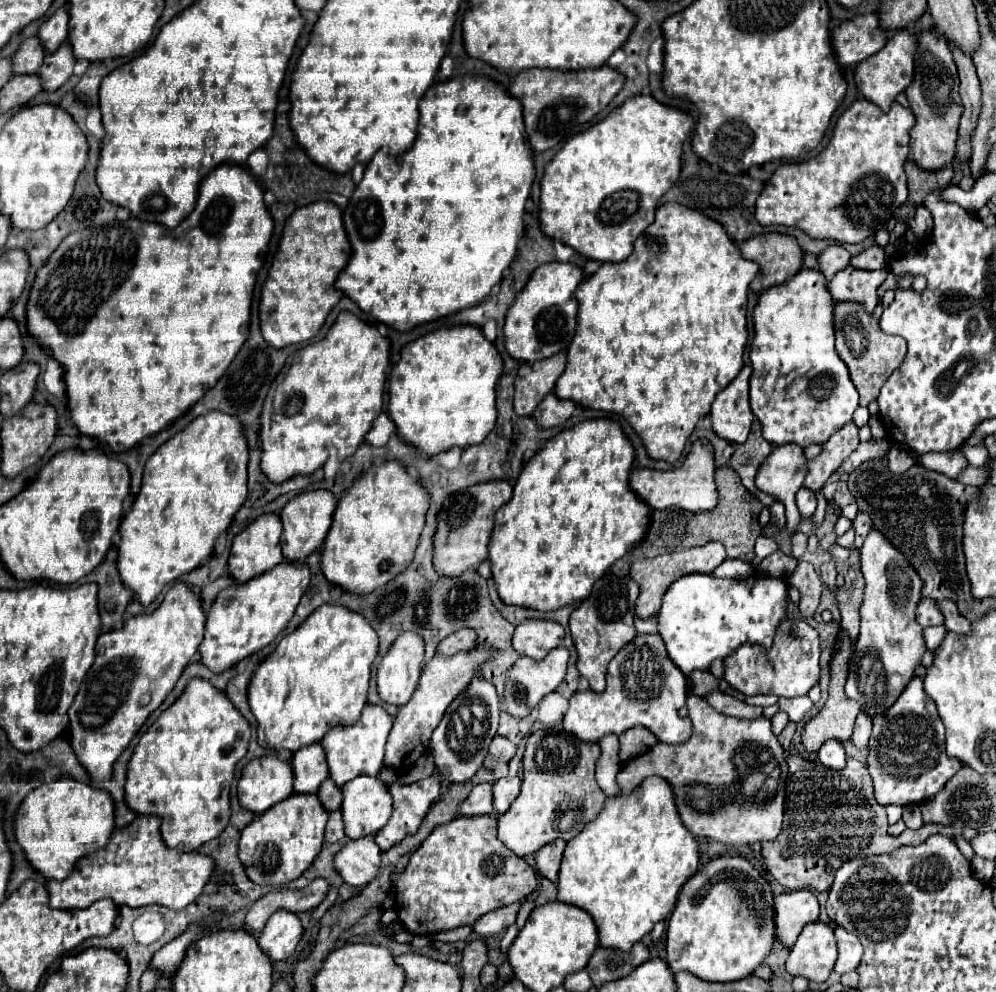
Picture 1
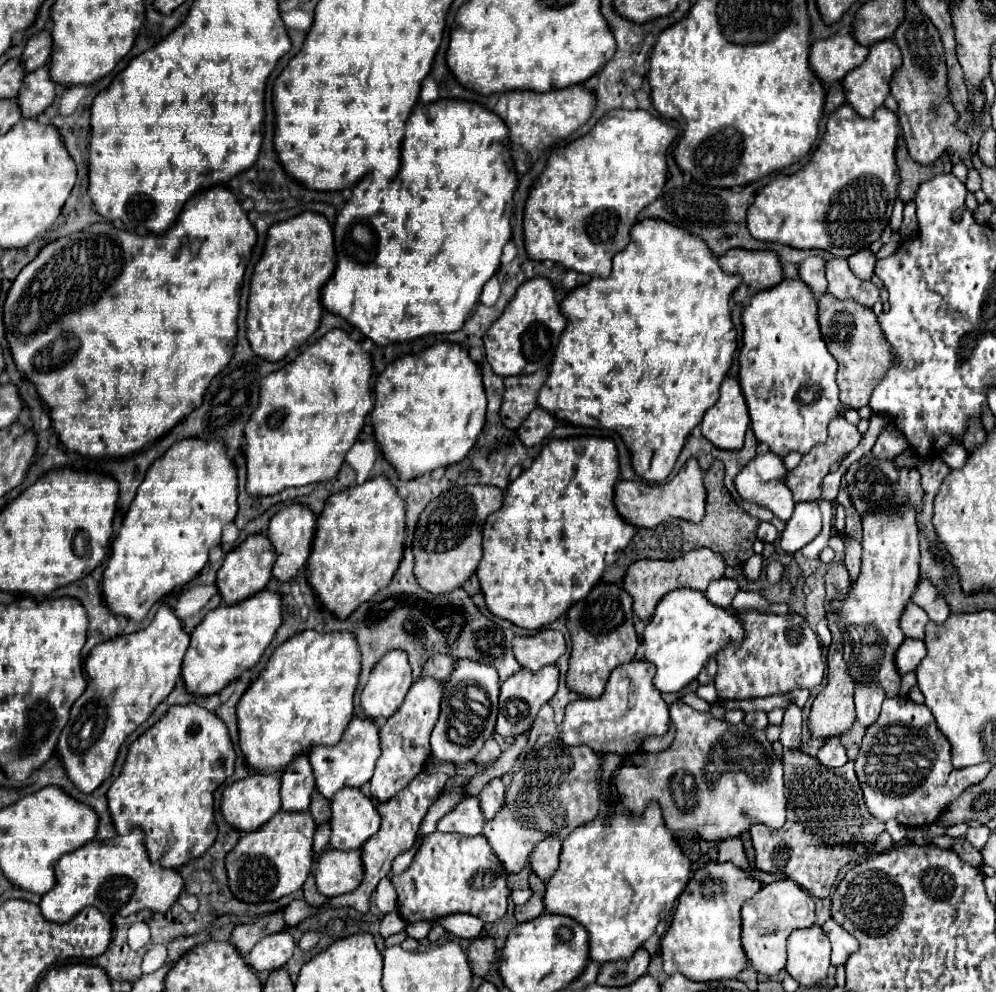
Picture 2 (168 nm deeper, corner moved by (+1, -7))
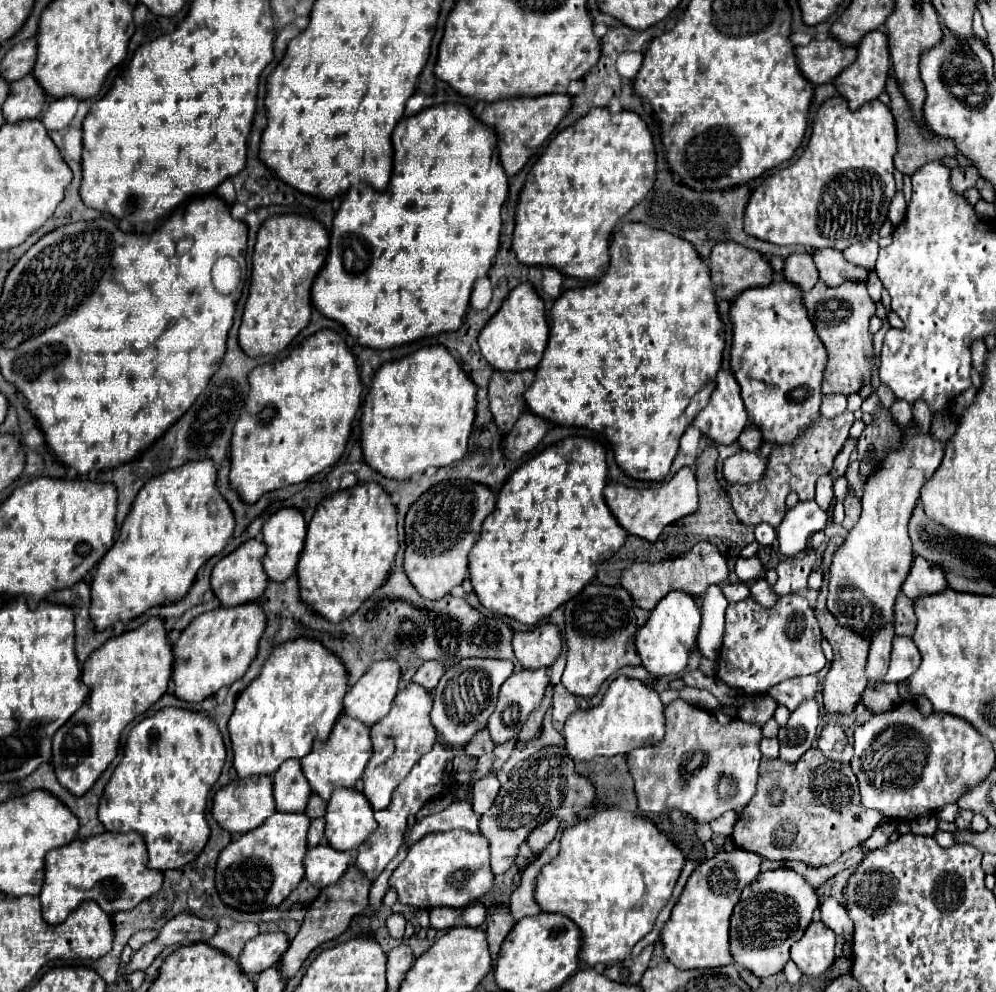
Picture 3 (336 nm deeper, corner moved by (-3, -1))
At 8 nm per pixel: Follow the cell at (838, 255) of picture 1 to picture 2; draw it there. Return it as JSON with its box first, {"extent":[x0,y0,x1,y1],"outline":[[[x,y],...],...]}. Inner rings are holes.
{"extent":[798,257,826,297],"outline":[[[808,257],[798,265],[798,279],[802,279],[814,293],[814,297],[822,297],[826,293],[826,275],[824,275],[824,259]]]}

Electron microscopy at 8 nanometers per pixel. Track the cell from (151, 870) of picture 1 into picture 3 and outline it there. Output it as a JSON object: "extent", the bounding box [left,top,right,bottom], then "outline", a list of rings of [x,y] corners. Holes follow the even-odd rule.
{"extent":[40,831,164,923],"outline":[[[136,831],[102,833],[52,849],[46,855],[46,877],[40,893],[46,923],[62,923],[82,901],[92,899],[112,915],[134,909],[140,901],[156,895],[164,885],[164,873],[150,869],[146,843]]]}

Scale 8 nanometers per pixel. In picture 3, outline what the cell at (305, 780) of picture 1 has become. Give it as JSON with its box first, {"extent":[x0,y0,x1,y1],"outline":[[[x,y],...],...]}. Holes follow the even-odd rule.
{"extent":[272,759,312,813],"outline":[[[288,759],[280,765],[280,771],[272,775],[274,781],[274,801],[280,813],[304,813],[306,803],[312,795],[310,785],[302,773],[298,759]]]}

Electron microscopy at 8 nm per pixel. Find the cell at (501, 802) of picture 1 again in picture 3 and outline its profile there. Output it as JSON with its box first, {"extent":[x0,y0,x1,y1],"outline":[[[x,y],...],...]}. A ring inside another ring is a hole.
{"extent":[472,773,500,815],"outline":[[[494,773],[478,779],[474,783],[474,789],[472,789],[472,807],[478,815],[484,815],[484,811],[488,811],[498,795],[498,789],[500,789],[500,781],[496,779]]]}

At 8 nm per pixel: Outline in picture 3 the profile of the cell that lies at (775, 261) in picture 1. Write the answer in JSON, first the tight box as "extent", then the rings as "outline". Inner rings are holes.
{"extent":[708,241,774,301],"outline":[[[732,241],[716,243],[716,247],[710,253],[708,265],[710,265],[712,281],[714,281],[714,287],[716,287],[716,297],[728,299],[728,301],[732,301],[736,295],[740,295],[742,291],[746,291],[750,287],[764,287],[764,285],[772,283],[772,275],[774,275],[774,269],[768,263],[768,259],[764,259],[754,249],[748,249],[740,243],[732,243]]]}

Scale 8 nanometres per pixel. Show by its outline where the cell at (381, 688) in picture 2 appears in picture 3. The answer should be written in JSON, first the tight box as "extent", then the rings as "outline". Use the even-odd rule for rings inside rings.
{"extent":[344,659,402,725],"outline":[[[382,659],[368,667],[358,683],[344,697],[344,713],[374,725],[388,715],[392,701],[398,693],[402,671],[398,661]]]}

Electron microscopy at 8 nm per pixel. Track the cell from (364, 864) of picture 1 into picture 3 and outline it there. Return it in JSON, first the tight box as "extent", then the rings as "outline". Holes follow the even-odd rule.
{"extent":[304,845,352,889],"outline":[[[330,845],[312,847],[308,849],[304,859],[306,879],[318,889],[330,887],[340,881],[350,863],[352,863],[352,853],[348,851],[336,851]]]}

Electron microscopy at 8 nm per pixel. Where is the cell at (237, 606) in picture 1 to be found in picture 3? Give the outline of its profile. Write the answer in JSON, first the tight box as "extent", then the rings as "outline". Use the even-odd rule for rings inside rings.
{"extent":[174,603,266,701],"outline":[[[260,603],[220,607],[198,615],[174,643],[174,695],[184,701],[202,701],[238,681],[254,661],[264,631],[266,613]]]}

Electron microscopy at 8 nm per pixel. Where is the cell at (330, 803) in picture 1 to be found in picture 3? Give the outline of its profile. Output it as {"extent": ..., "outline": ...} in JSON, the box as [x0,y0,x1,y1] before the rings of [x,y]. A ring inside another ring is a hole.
{"extent":[304,793,328,819],"outline":[[[314,793],[314,795],[310,797],[308,807],[306,807],[306,811],[304,811],[304,813],[306,813],[310,819],[324,817],[324,815],[326,815],[326,805],[328,805],[328,803],[326,803],[320,795],[316,795],[316,793]]]}

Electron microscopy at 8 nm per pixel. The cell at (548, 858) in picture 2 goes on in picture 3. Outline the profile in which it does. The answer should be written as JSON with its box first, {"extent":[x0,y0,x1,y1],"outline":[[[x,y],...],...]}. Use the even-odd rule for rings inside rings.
{"extent":[528,819,560,855],"outline":[[[550,819],[548,823],[542,823],[540,827],[536,827],[536,831],[532,831],[532,835],[528,837],[528,847],[536,853],[536,855],[540,855],[542,851],[544,851],[544,847],[556,837],[556,833],[558,833],[558,829],[560,829],[560,821],[558,819]]]}

